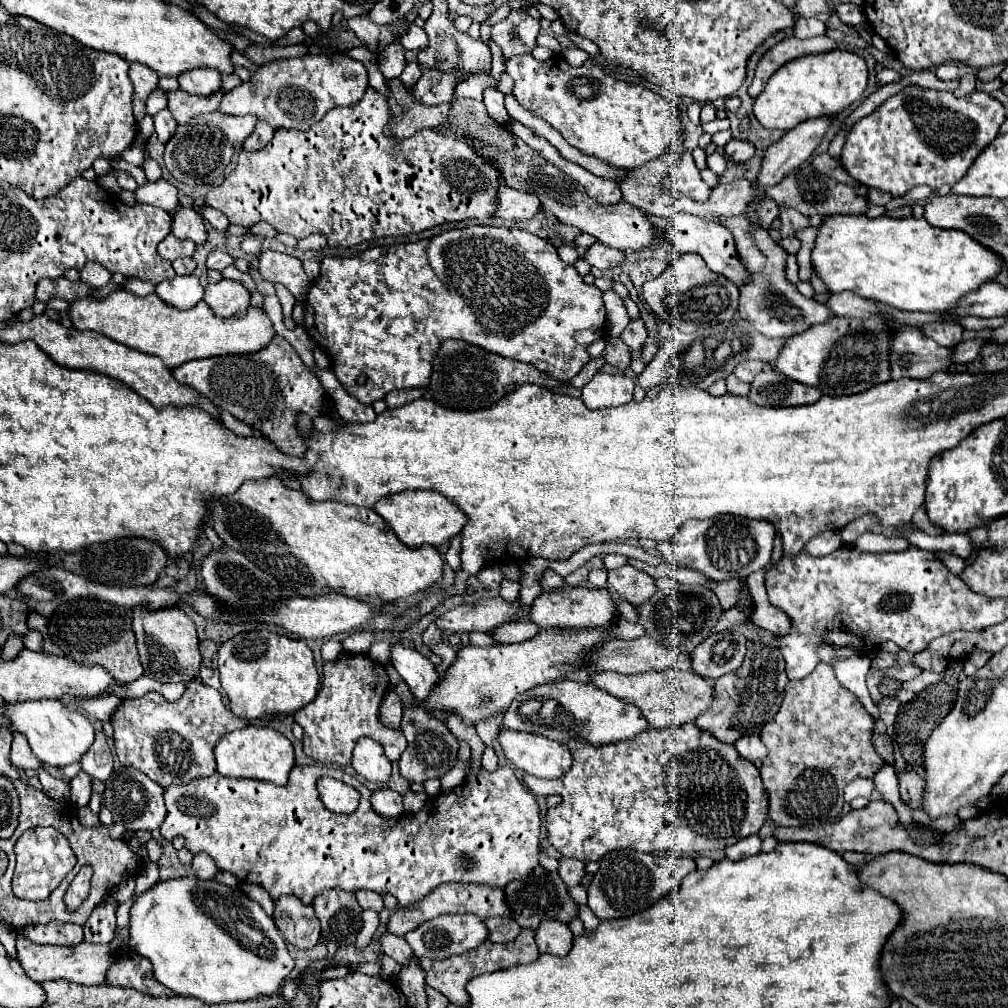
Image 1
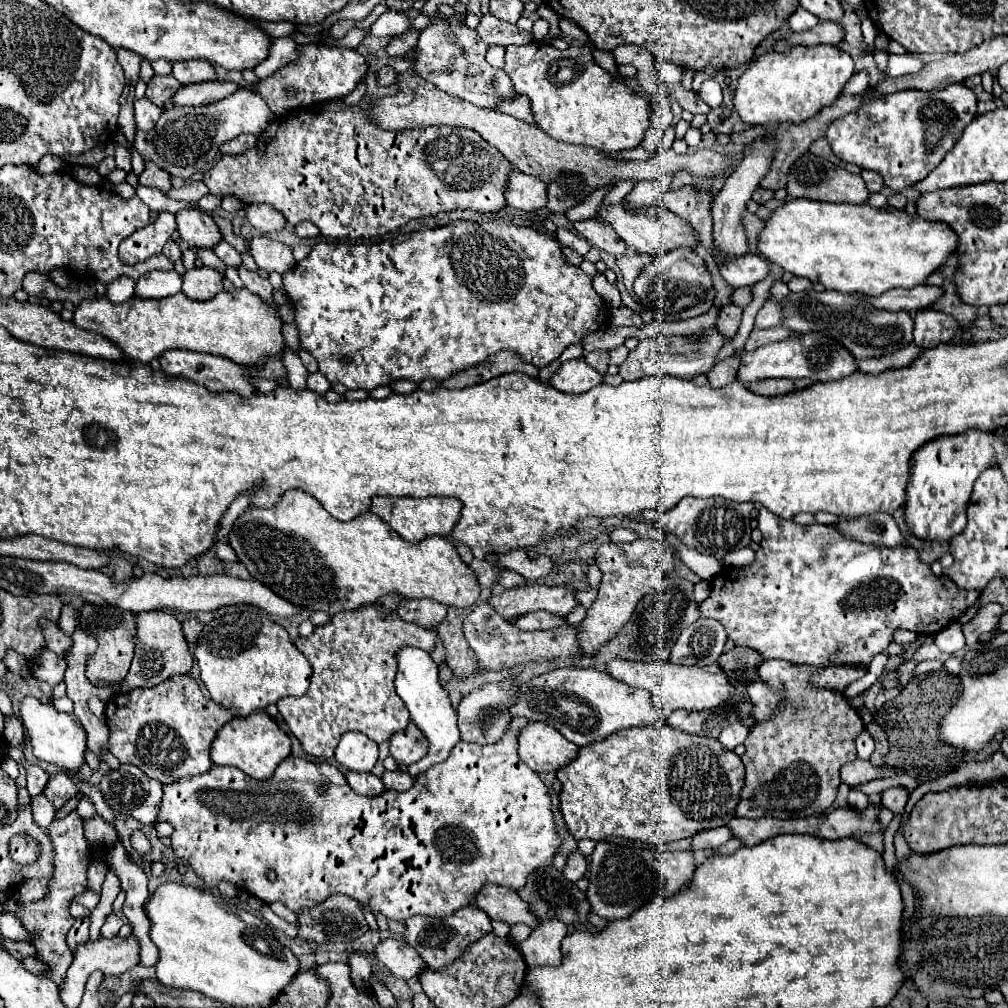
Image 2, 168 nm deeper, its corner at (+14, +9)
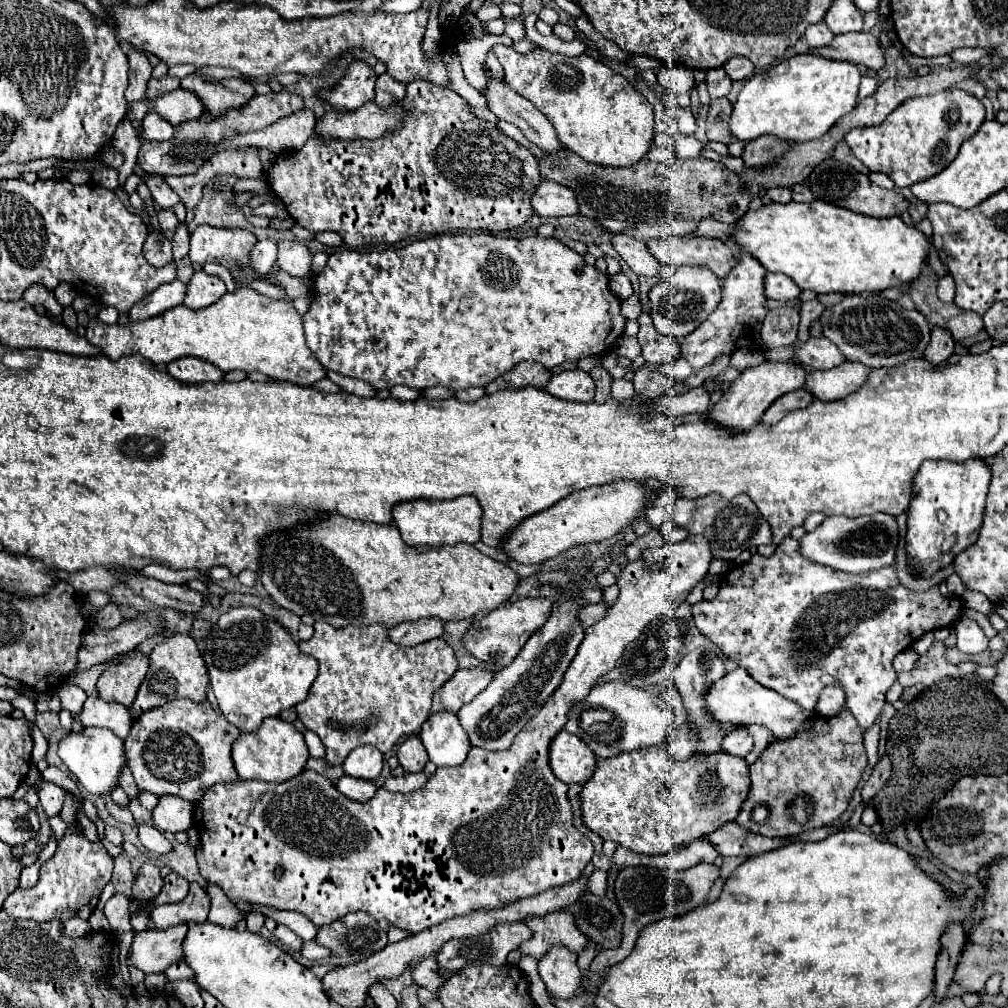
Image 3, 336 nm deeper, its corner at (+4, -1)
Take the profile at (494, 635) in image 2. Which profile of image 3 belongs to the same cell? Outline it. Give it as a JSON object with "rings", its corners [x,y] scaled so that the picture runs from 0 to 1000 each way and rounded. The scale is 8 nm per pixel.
{"rings":[[[482,663],[452,665],[452,669],[438,681],[440,704],[454,706],[472,688],[482,685],[488,675],[490,675],[490,669],[486,665],[482,665]]]}

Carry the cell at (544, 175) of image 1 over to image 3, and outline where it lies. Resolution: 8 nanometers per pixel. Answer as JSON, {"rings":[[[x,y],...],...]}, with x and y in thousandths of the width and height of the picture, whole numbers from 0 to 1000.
{"rings":[[[665,234],[665,236],[647,236],[641,238],[641,246],[645,252],[667,266],[679,262],[694,262],[704,266],[712,276],[718,276],[724,266],[730,262],[730,248],[722,246],[712,236],[698,234]]]}

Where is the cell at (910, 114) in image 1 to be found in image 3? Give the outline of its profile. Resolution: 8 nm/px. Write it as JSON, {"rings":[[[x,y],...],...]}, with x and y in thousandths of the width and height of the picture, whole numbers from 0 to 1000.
{"rings":[[[942,87],[935,93],[899,99],[873,125],[847,127],[837,139],[863,171],[881,173],[891,187],[903,187],[935,171],[948,157],[952,143],[974,125],[976,115],[976,105],[968,95]]]}

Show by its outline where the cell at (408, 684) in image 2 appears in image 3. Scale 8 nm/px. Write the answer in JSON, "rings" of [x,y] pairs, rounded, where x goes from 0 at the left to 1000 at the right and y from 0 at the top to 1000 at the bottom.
{"rings":[[[448,706],[427,708],[419,718],[417,734],[433,760],[454,760],[466,744],[466,734]]]}

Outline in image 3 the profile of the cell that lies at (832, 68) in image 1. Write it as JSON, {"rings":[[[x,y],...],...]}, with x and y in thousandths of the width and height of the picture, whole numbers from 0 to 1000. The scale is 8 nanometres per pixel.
{"rings":[[[806,54],[778,60],[740,79],[726,109],[724,131],[738,141],[756,133],[768,133],[774,139],[810,139],[851,103],[853,77],[853,69],[845,62],[819,60]]]}

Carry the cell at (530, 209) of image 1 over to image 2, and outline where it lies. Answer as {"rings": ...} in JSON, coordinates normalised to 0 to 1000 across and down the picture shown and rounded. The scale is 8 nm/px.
{"rings":[[[510,169],[504,177],[504,187],[502,187],[500,196],[504,204],[526,210],[526,208],[534,208],[542,204],[544,188],[536,177]]]}

